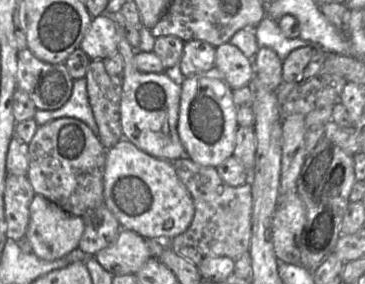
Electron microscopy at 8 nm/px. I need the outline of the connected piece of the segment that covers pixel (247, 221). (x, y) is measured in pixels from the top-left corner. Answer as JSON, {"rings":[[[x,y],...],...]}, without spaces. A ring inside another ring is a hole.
{"rings":[[[189,157],[170,162],[192,197],[194,216],[187,230],[171,239],[169,246],[174,250],[192,246],[199,249],[203,256],[226,256],[233,260],[248,252],[253,206],[250,182],[232,187],[222,180],[215,167],[198,164]]]}

